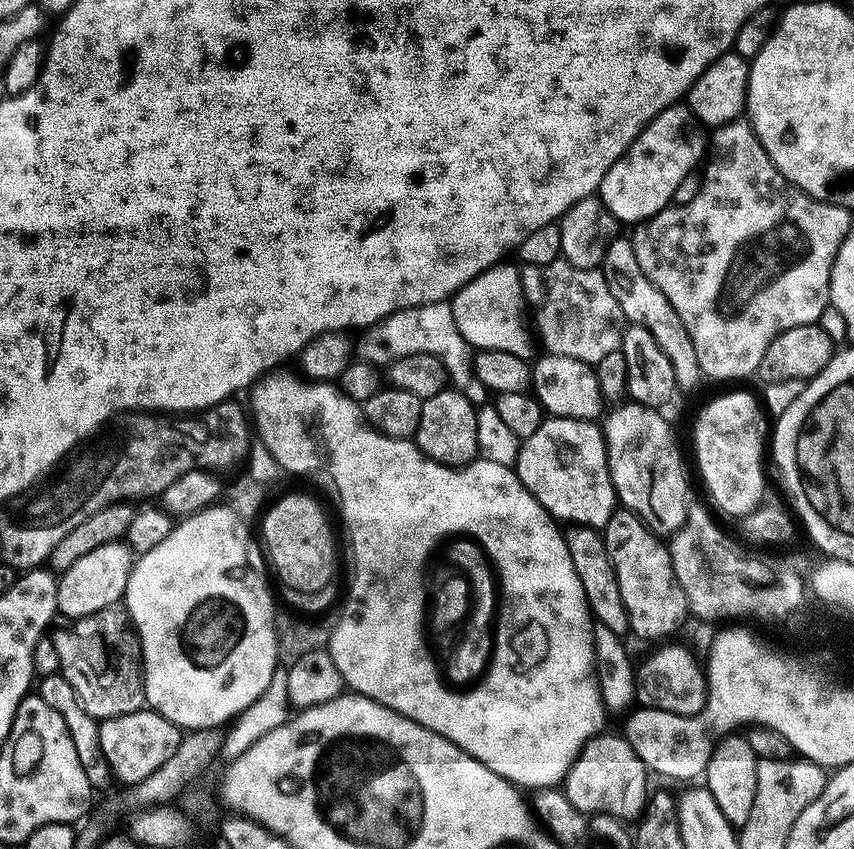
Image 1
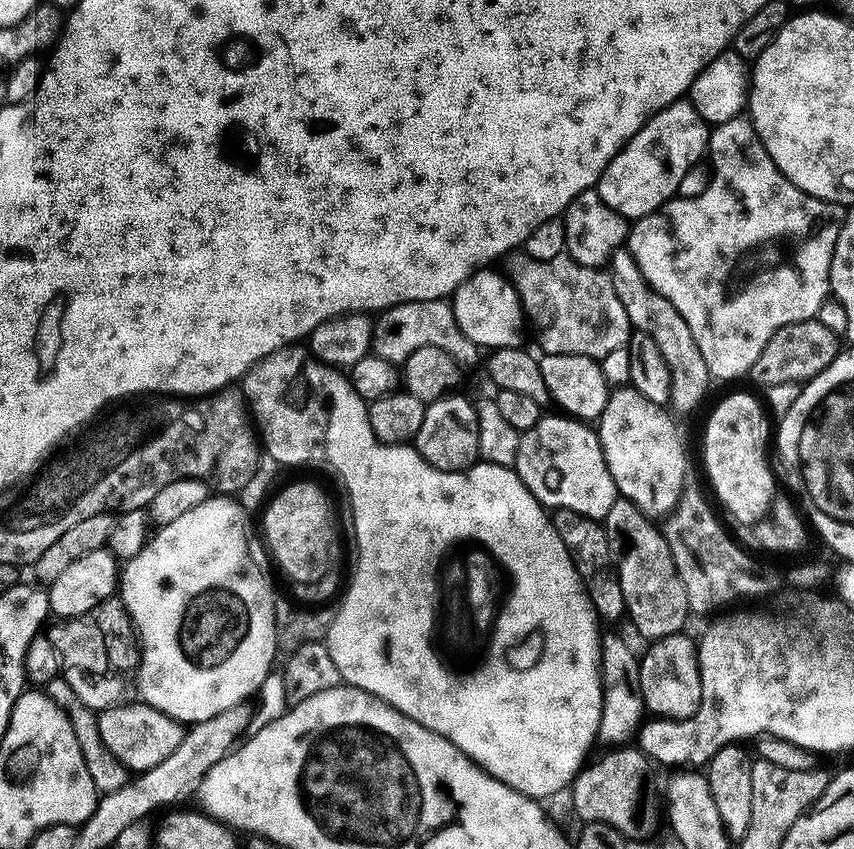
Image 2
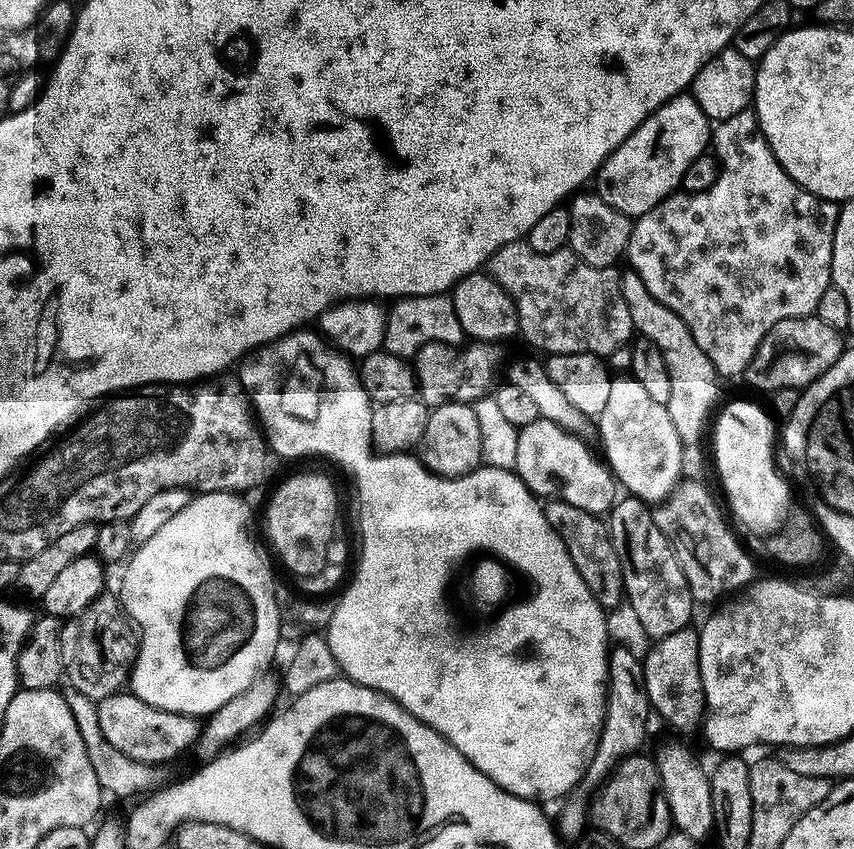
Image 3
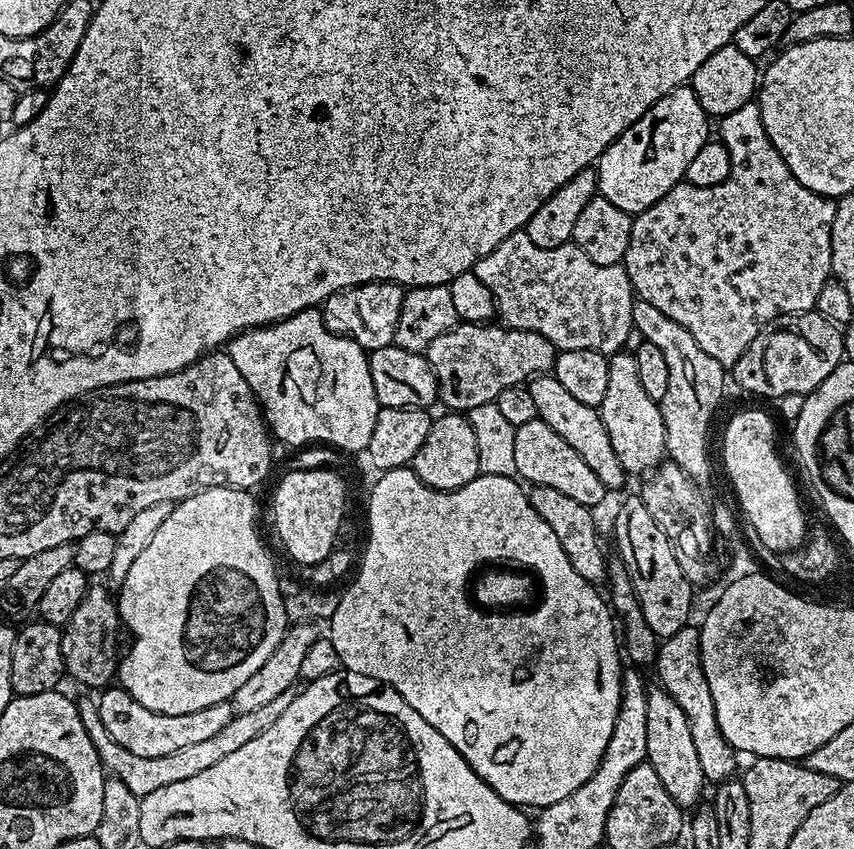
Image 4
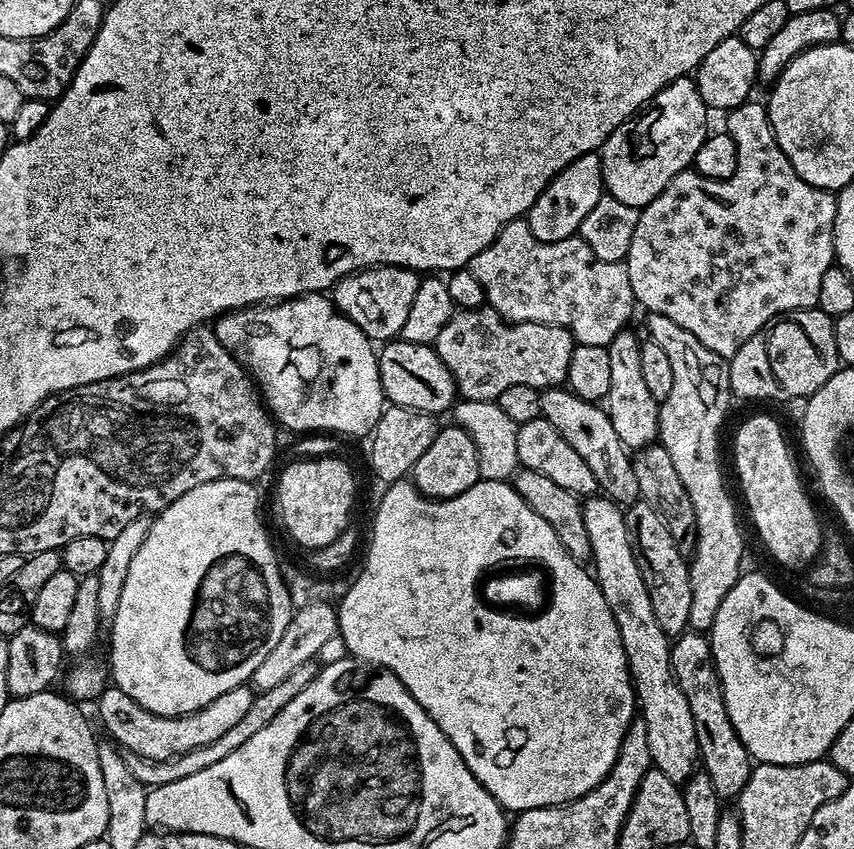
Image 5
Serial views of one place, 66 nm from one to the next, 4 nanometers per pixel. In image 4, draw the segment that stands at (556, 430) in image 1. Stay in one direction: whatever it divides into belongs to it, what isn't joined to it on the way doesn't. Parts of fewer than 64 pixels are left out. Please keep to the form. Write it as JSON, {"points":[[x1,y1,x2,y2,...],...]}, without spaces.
{"points":[[539,418,526,422,526,426,516,428,514,466,516,476,521,481,528,480,529,485,551,486,553,490,567,494,569,498,574,498,574,502,582,502,590,509,595,509,596,504,602,503,606,496,602,482,598,482,594,470,590,470,590,466,582,462,582,457,574,451,574,446,562,442,562,438,554,434,554,430,550,430,550,426,546,426,546,422,542,422]]}

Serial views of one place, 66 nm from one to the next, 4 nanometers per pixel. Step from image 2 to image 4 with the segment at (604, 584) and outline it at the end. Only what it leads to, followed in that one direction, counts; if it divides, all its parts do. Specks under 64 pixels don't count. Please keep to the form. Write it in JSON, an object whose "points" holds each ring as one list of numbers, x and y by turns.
{"points":[[533,484,527,493,530,506,538,510,538,518,542,518,542,522,546,522,546,526,558,534,562,550,566,550,566,558,570,558,570,566,574,566,574,570,578,570,586,582,594,586,603,585,610,576,610,559,608,560,608,552,604,549,604,540,600,537,600,528,592,517,593,509,587,508,582,502,574,502,574,498,553,490,551,486]]}

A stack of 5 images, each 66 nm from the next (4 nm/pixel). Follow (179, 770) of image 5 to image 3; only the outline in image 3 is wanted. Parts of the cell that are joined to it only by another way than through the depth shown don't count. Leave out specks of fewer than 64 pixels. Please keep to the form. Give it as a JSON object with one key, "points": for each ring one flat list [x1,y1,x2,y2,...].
{"points":[[68,686,65,689,62,692,64,701,74,714,74,722,78,722,78,734,82,734,82,742,86,742,86,754,90,754,90,766,94,766,94,774,101,789,107,795,109,792,112,796,136,796,135,798,151,793,161,783,159,780,163,778,165,769,154,764,138,762,134,758,126,758,122,750,115,748,111,742,106,742,98,726,97,701,86,698,86,694,82,694,77,688]]}

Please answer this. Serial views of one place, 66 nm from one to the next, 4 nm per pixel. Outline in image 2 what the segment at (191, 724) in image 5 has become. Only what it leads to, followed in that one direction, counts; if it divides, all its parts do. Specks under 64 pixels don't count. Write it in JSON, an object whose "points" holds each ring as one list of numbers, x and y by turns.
{"points":[[121,702,103,709,97,715,96,721,102,742,110,750,110,754,114,754,128,769,141,774,147,768,158,766,158,762,170,758,170,754,178,750,178,746,184,740,186,728,181,721,151,708,149,704,128,703]]}

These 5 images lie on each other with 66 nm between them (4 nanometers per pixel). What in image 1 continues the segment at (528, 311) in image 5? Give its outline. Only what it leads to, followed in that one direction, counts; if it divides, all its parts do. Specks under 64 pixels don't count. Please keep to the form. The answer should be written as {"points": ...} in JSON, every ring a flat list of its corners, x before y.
{"points":[[561,258,544,268,526,264,519,271,527,307,536,311,534,332,539,343,544,343,545,353,578,358,594,366,606,354,619,352,626,321,600,268,570,266]]}

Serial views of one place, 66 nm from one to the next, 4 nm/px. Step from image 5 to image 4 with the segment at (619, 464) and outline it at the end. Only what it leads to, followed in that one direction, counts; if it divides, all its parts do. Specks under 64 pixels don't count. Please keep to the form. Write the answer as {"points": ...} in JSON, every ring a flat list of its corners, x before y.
{"points":[[554,374,533,376,527,381,526,387,534,397,534,406,539,420,546,422,546,426,550,426,550,430,554,430,554,434,558,434,562,442,574,446,574,451,582,457,582,462,586,462,586,466,594,470,598,482,602,482,606,490,622,487,626,473,622,462,618,460,618,454,614,452,614,446,610,444,610,434,606,434,606,426,602,422,599,411,586,406,586,402,578,402,578,398,573,398,566,391,566,386,562,386,562,382,558,382]]}

